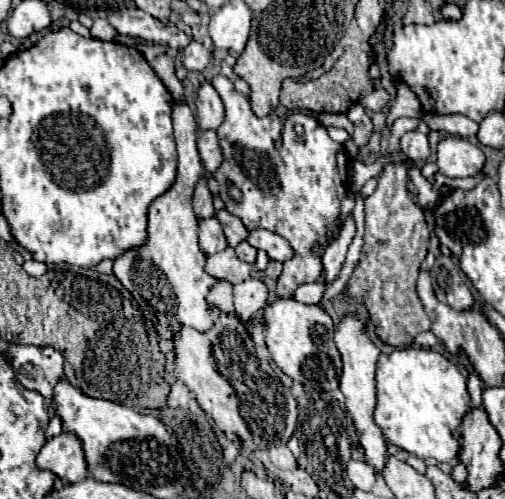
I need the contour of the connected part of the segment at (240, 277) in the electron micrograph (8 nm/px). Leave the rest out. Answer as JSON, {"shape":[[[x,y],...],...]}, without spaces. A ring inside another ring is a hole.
{"shape":[[[229,246],[223,252],[211,254],[207,258],[207,266],[205,266],[205,272],[207,274],[213,274],[215,278],[227,280],[231,284],[237,284],[237,282],[247,280],[251,276],[251,270],[253,270],[253,266],[247,264],[247,262],[241,262],[235,256],[235,250],[229,248]]]}

